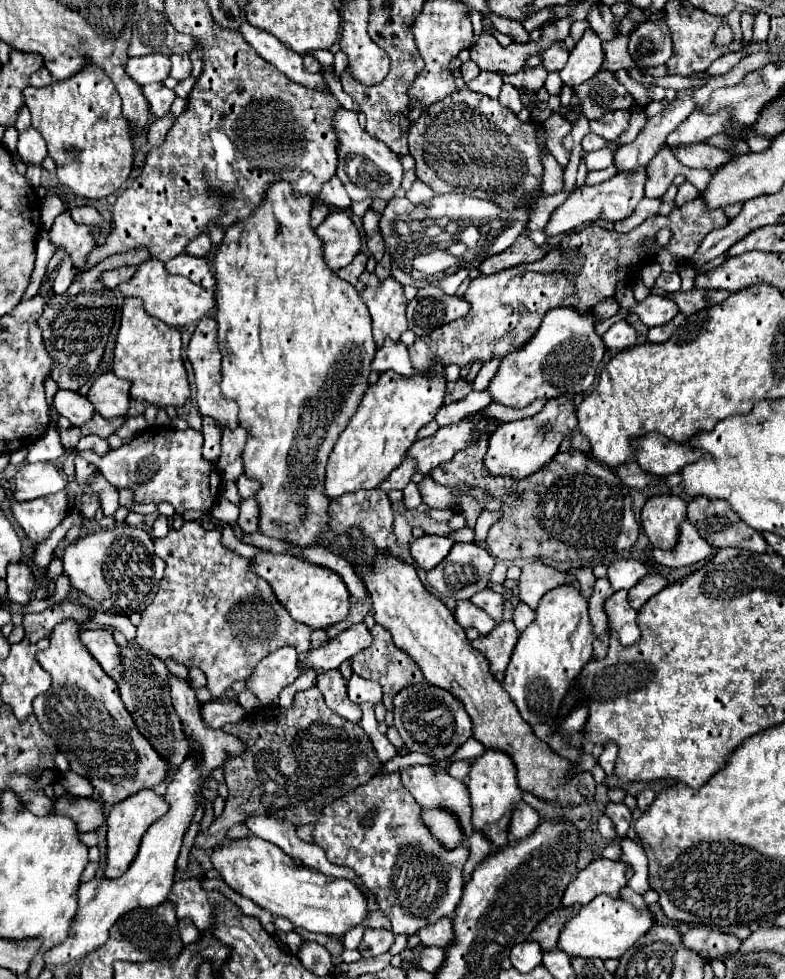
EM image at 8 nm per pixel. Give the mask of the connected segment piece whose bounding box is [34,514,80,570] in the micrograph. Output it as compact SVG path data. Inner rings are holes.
M70 514L70 516L48 536L48 540L44 540L44 542L38 544L38 550L36 550L36 556L34 556L34 566L36 566L36 568L40 568L40 570L48 568L48 564L50 564L52 558L54 558L54 550L56 550L58 542L60 542L60 540L64 538L64 534L66 534L74 524L78 524L78 522L80 522L80 516L78 516L78 514Z

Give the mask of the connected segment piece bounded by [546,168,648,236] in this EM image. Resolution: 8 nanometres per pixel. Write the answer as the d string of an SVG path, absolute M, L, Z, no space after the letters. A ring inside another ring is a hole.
M634 168L634 170L624 170L624 172L618 172L616 176L612 176L610 180L602 182L602 184L596 184L596 186L582 186L582 188L576 188L570 198L558 206L548 224L546 224L546 234L548 236L554 236L554 234L562 234L562 232L568 232L576 226L582 226L582 224L588 224L588 222L594 222L594 220L608 220L608 222L618 222L618 220L624 220L632 214L632 210L636 208L636 204L642 200L644 196L644 182L648 178L648 170L644 168Z

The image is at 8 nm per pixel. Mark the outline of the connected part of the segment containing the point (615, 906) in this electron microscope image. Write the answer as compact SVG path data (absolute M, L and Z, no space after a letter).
M596 896L590 904L582 906L576 916L564 926L560 934L558 950L566 952L568 956L582 956L582 958L620 958L640 936L644 936L650 926L654 924L654 916L650 910L636 910L622 898L608 898Z

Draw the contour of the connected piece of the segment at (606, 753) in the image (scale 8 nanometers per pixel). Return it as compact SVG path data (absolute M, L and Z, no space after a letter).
M611 740L606 744L603 753L598 758L600 767L604 770L607 776L610 776L613 773L617 753L618 746Z

